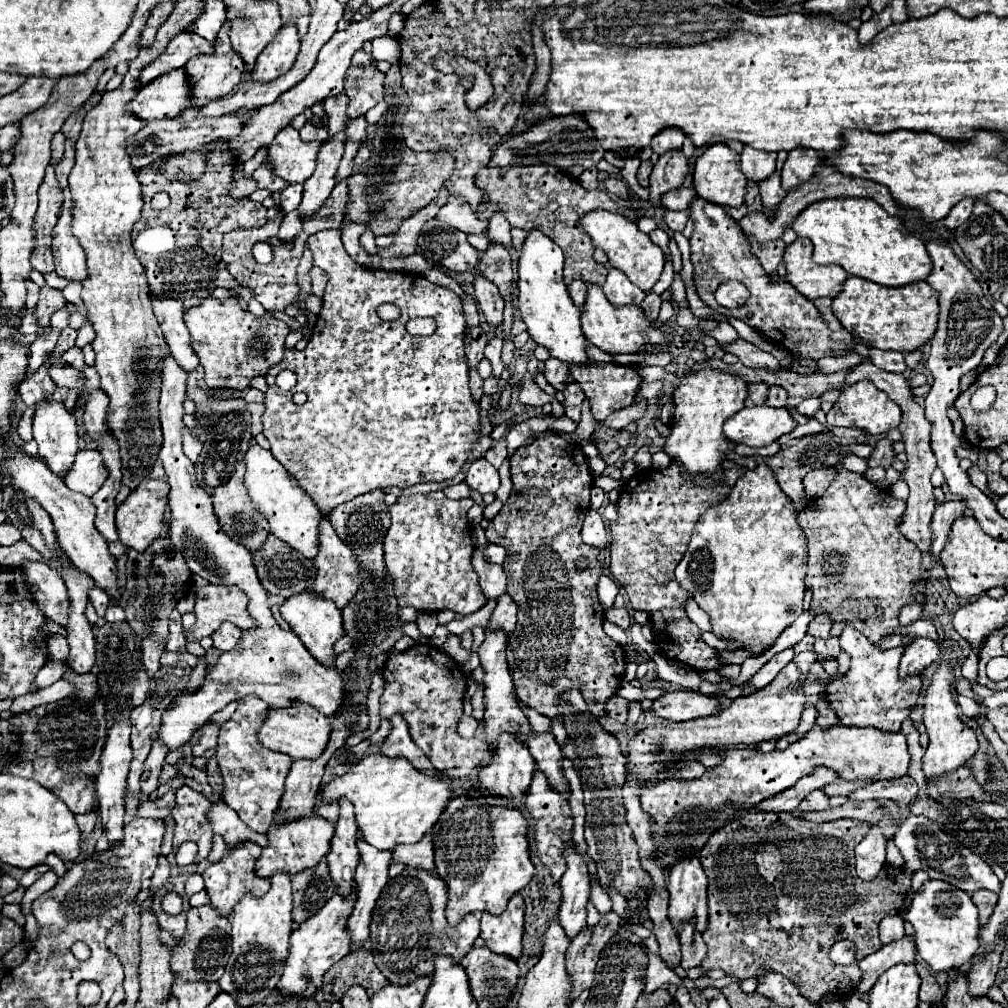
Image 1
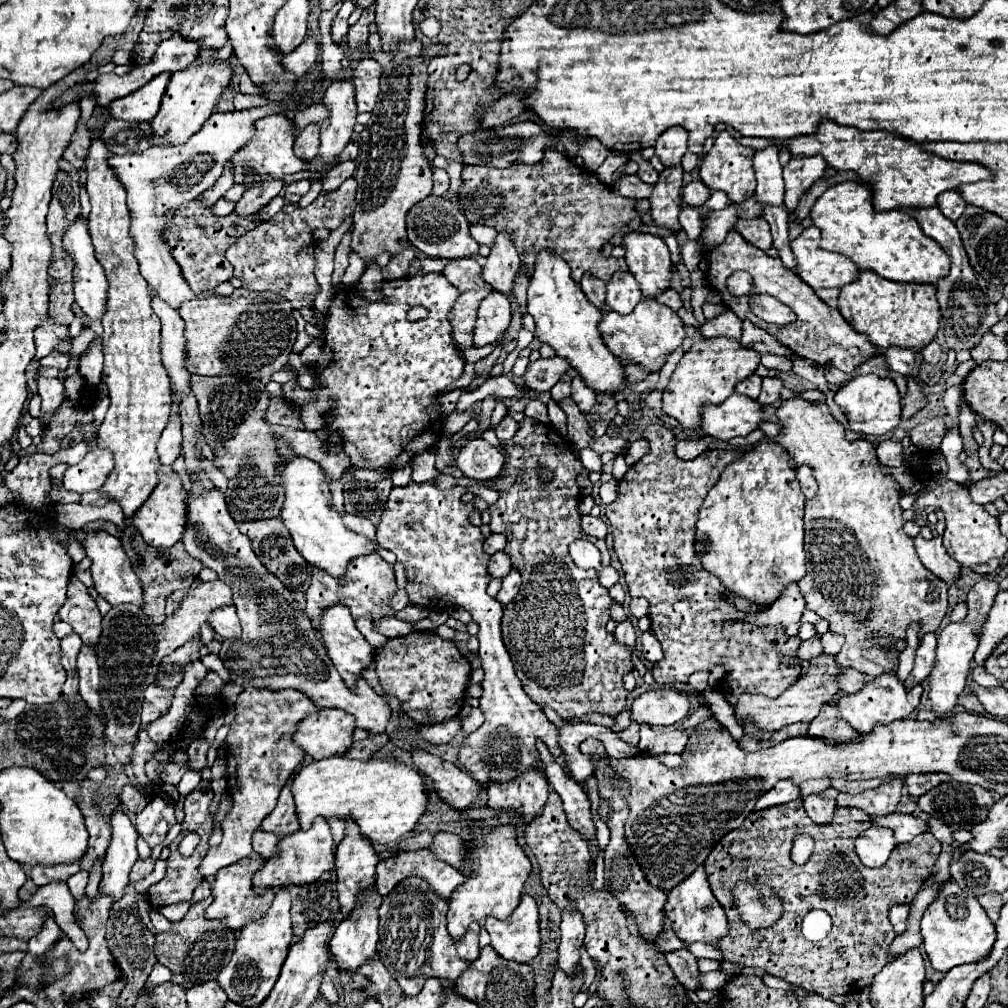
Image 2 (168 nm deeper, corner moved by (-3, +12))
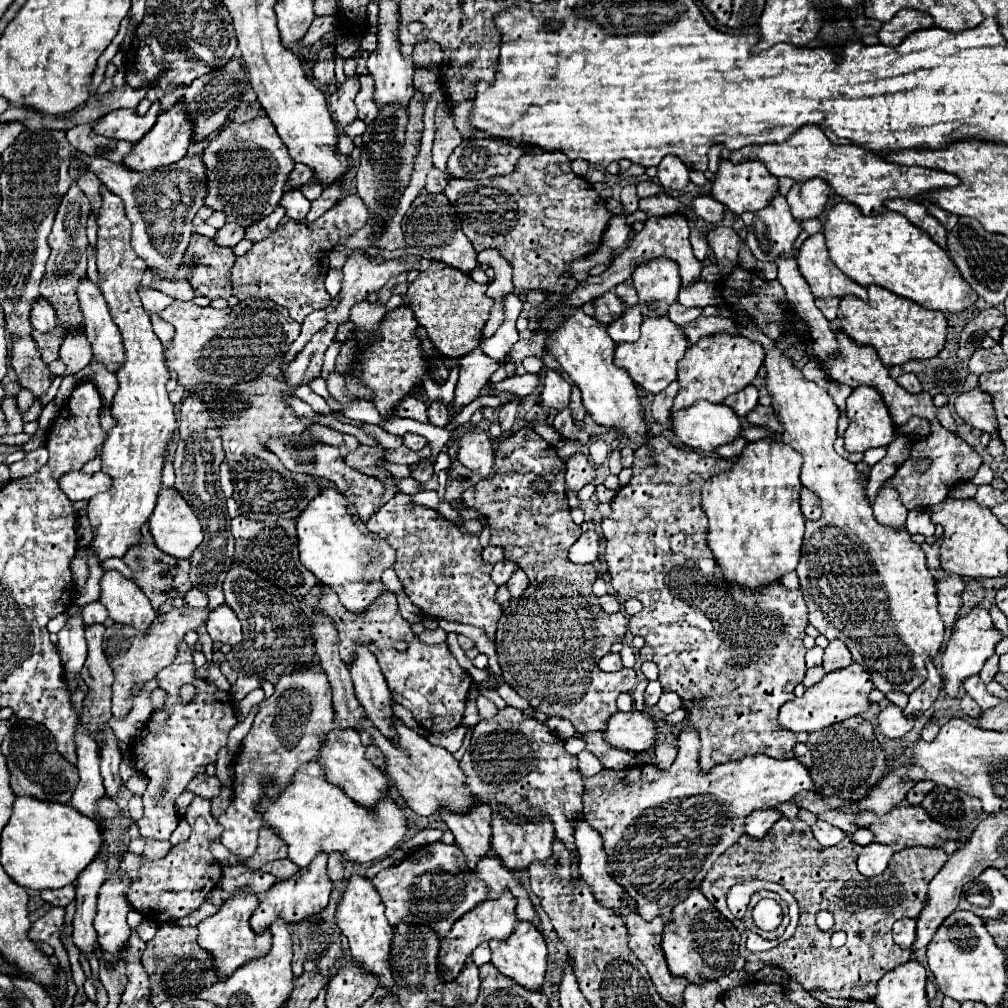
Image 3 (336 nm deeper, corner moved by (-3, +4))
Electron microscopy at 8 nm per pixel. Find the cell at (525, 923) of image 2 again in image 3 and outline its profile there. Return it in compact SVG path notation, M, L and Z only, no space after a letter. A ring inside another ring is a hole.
M520 921L508 941L490 941L490 949L492 949L492 965L502 975L510 977L512 981L516 981L516 985L528 991L540 991L540 987L544 985L544 975L546 975L548 949L546 949L542 933L532 923Z

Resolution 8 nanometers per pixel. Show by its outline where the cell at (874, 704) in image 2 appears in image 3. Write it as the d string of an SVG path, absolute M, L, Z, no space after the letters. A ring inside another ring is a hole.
M892 703L886 705L886 707L882 707L878 719L880 719L878 729L880 729L886 737L890 737L890 739L898 739L898 737L906 735L906 733L914 727L914 719L904 717L902 709L896 707L896 705L892 705Z

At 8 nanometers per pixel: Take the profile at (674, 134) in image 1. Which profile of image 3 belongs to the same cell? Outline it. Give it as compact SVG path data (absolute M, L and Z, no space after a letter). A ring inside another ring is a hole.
M666 157L664 163L658 165L658 181L668 191L682 191L690 181L688 167L684 167L678 157Z

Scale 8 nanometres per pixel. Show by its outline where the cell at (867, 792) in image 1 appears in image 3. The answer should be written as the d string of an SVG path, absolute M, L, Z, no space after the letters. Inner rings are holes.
M802 791L802 793L794 795L790 799L790 803L794 803L800 809L808 809L812 813L822 813L822 811L828 811L828 809L840 805L840 801L836 797L828 797L828 801L824 801L824 799L816 797L816 793L810 793L810 791Z

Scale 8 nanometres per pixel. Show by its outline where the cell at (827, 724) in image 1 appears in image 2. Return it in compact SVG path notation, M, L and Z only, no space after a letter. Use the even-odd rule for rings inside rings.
M824 705L816 717L816 721L810 723L808 735L812 737L824 737L826 741L854 741L858 733L844 723L840 713L836 713L834 705Z

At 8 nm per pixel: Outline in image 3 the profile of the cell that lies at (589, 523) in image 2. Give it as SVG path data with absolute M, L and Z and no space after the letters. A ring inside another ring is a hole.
M586 531L580 535L580 539L572 545L570 549L570 561L572 563L594 563L598 561L598 549L600 549L600 539L594 531Z

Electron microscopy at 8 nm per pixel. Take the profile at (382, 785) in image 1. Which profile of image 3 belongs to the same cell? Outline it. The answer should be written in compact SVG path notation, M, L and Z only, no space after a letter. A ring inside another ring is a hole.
M306 763L298 767L288 789L282 789L276 799L264 797L256 811L264 819L264 827L272 829L288 847L288 859L298 867L308 867L318 853L340 853L344 861L370 863L386 857L396 843L406 835L404 809L394 799L384 799L374 811L356 805L340 787L332 787L324 779L324 767Z

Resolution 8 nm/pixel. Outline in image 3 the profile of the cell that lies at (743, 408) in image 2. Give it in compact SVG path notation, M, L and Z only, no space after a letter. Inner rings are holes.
M704 399L696 401L694 405L690 405L686 409L672 413L670 419L672 419L672 433L682 441L682 445L692 447L692 449L700 449L704 453L712 453L716 447L726 445L728 441L734 441L734 437L738 437L742 431L740 419L736 417L736 413L732 413L732 409L728 409L722 403L714 405Z

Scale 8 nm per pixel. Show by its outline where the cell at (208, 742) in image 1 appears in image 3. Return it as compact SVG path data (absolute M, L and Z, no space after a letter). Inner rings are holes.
M200 775L200 777L194 777L188 785L188 791L192 791L194 795L202 797L202 799L208 799L212 801L214 797L220 795L220 781L216 777L210 777L210 775Z

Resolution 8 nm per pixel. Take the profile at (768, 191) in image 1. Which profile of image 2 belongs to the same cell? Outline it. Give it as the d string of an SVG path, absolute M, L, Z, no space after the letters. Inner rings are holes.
M766 205L764 217L770 221L770 231L774 237L774 247L780 253L782 263L788 269L794 269L794 257L790 251L790 241L788 241L788 211L784 205Z

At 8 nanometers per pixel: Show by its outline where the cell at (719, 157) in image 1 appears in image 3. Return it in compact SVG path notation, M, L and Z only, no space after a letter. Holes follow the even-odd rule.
M720 161L720 169L712 183L712 197L726 205L734 215L742 215L746 211L760 211L770 205L774 195L778 193L778 179L768 173L768 169L758 161L746 161L740 165L732 165L730 161Z

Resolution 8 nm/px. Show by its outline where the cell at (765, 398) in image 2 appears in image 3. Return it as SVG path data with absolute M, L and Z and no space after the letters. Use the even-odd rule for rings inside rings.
M756 405L748 415L746 415L748 423L756 425L756 427L766 427L774 433L782 433L782 423L776 419L776 413L772 407L764 407L764 405Z

